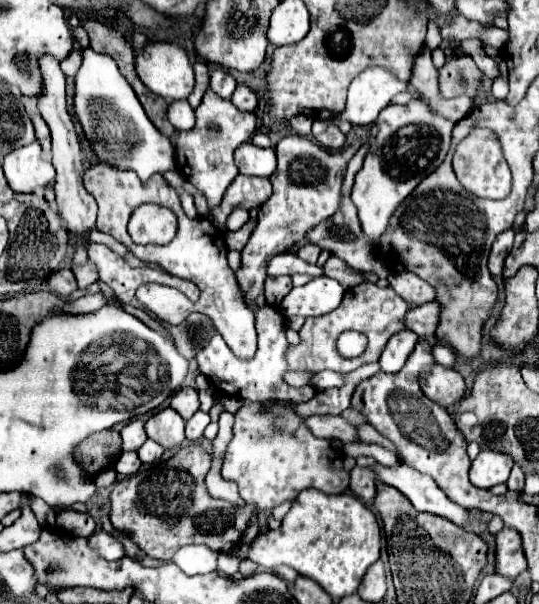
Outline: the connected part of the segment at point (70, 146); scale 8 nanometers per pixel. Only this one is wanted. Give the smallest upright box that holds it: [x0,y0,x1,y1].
[38,56,98,236]

